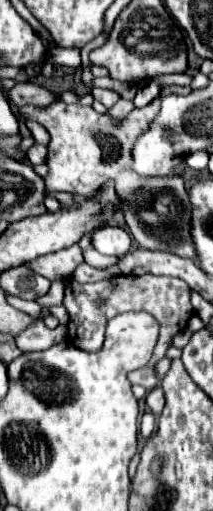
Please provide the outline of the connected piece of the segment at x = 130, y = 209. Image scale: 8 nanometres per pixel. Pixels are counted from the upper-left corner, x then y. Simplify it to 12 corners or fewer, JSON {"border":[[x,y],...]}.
{"border":[[163,87],[123,121],[89,105],[21,107],[51,137],[47,191],[91,199],[115,181],[139,247],[197,261],[179,175],[131,169]]}

